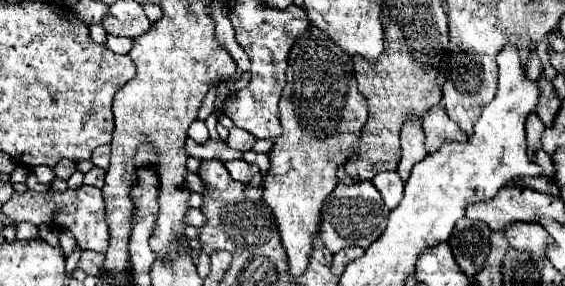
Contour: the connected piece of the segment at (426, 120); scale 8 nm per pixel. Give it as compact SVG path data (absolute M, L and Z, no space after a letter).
M437 105L437 107L429 109L427 115L423 115L423 129L425 129L425 135L427 135L425 147L427 147L429 153L433 153L435 147L439 147L443 143L443 139L459 139L459 141L463 141L467 137L459 129L459 125L449 119L443 105Z

